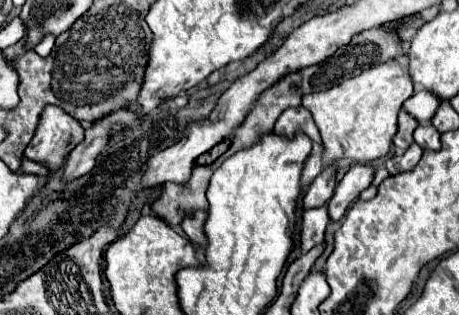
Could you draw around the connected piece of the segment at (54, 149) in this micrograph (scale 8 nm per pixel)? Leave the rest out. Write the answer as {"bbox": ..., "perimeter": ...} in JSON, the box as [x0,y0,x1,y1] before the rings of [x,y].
{"bbox":[24,107,84,175],"perimeter":[[[46,107],[42,121],[38,123],[36,135],[24,149],[28,161],[42,163],[50,169],[50,175],[64,167],[66,155],[84,139],[84,129],[80,123],[72,121],[68,113],[58,107]]]}

